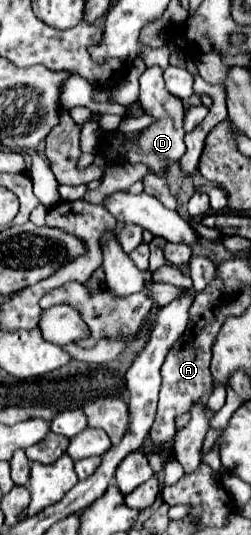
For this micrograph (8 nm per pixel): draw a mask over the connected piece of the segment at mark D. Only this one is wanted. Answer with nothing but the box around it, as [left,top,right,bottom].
[126,66,184,208]

